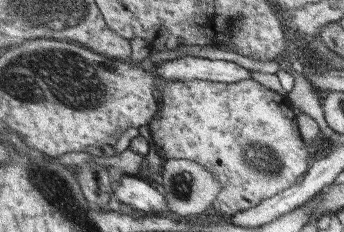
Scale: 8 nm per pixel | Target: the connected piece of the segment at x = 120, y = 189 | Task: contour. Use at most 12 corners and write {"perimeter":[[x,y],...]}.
{"perimeter":[[123,174],[111,196],[135,213],[169,213],[163,194]]}

